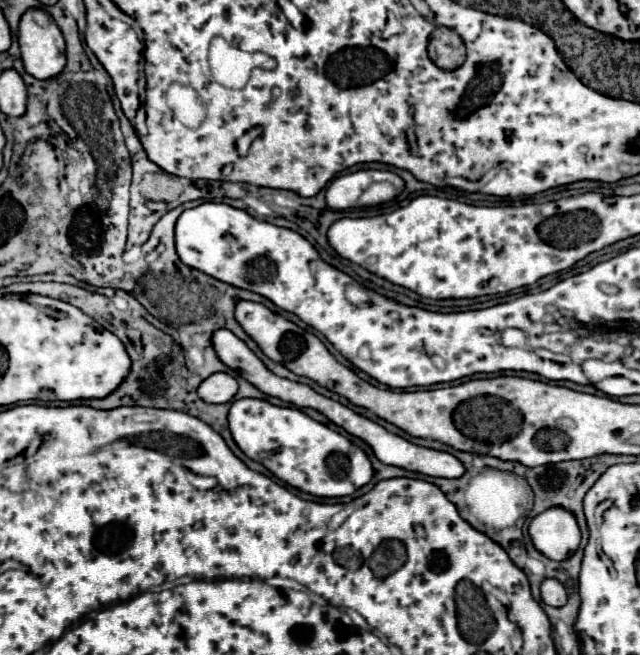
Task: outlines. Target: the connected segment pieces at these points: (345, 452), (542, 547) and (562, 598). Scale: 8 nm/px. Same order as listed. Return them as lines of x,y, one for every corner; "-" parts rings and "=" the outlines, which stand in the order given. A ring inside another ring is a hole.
255,398
235,400
229,410
229,430
245,456
249,456
255,462
263,462
269,468
269,472
273,472
285,484
297,490
303,490
307,494
313,494
317,498
351,496
355,490
359,490
373,478
371,462
359,446
355,446
343,434
327,428
325,424
315,422
313,418
303,414
299,408
273,406
267,400
255,400
=
549,508
537,514
529,524
533,546
549,560
565,560
577,548
581,532
573,514
565,508
=
545,578
543,584
541,584
541,598
543,598
545,604
559,608
559,606
565,606
567,592
565,592
565,588
563,588
563,584
559,580

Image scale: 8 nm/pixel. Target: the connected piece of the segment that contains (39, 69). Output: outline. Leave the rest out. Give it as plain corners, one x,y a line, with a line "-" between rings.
31,8
19,22
21,60
37,80
57,76
65,68
65,40
55,20
41,8

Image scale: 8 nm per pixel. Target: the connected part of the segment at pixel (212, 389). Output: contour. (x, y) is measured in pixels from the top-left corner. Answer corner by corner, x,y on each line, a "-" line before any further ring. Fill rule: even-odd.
225,372
211,374
207,380
201,382
197,394
207,404
231,402
233,396
237,394
237,380
233,376
229,376
229,374
225,374

